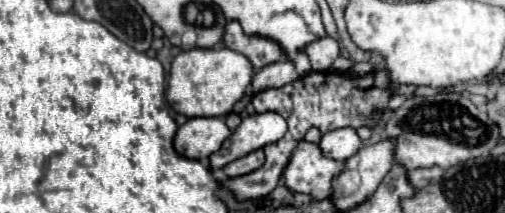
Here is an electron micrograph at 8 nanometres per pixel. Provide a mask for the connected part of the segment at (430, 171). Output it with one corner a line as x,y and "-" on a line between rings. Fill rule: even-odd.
433,166
433,168
417,168
417,170
411,170
409,172
409,178
411,178
411,184
419,190
419,188
425,188
433,182
437,182
439,178
443,176
443,170

